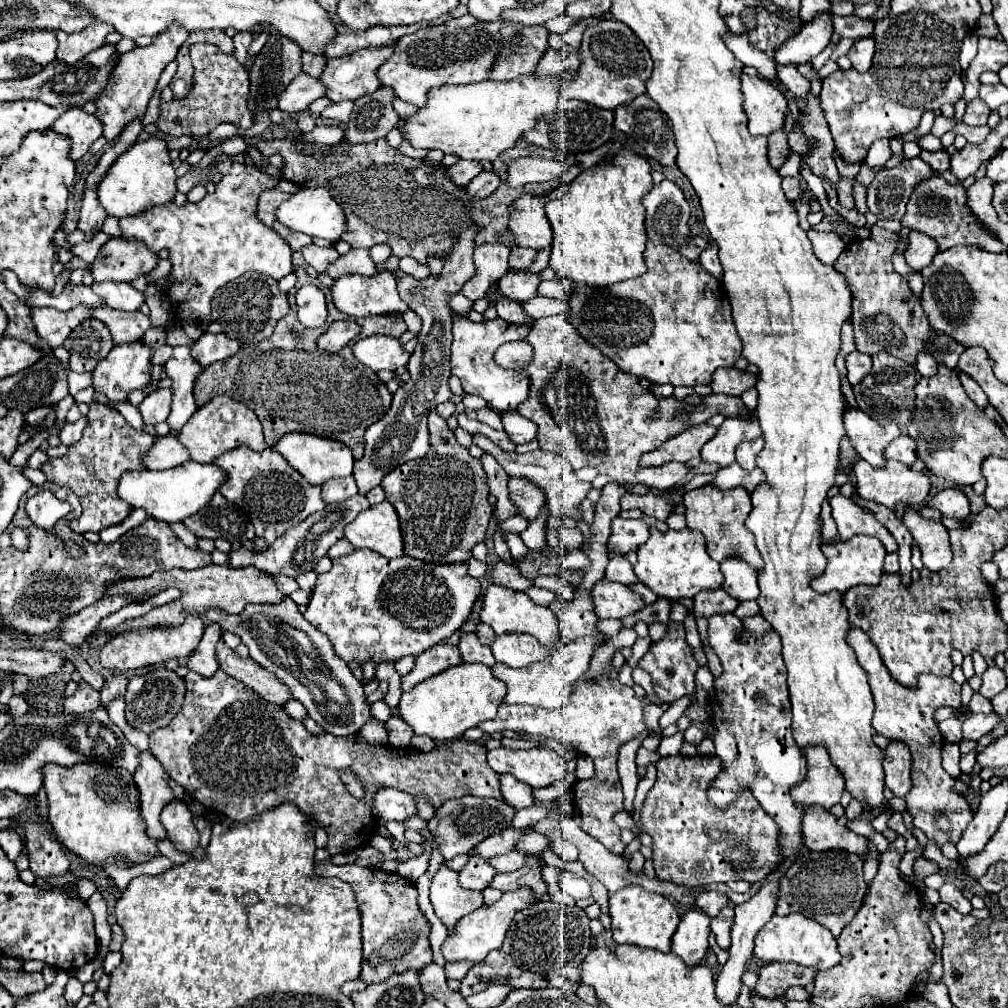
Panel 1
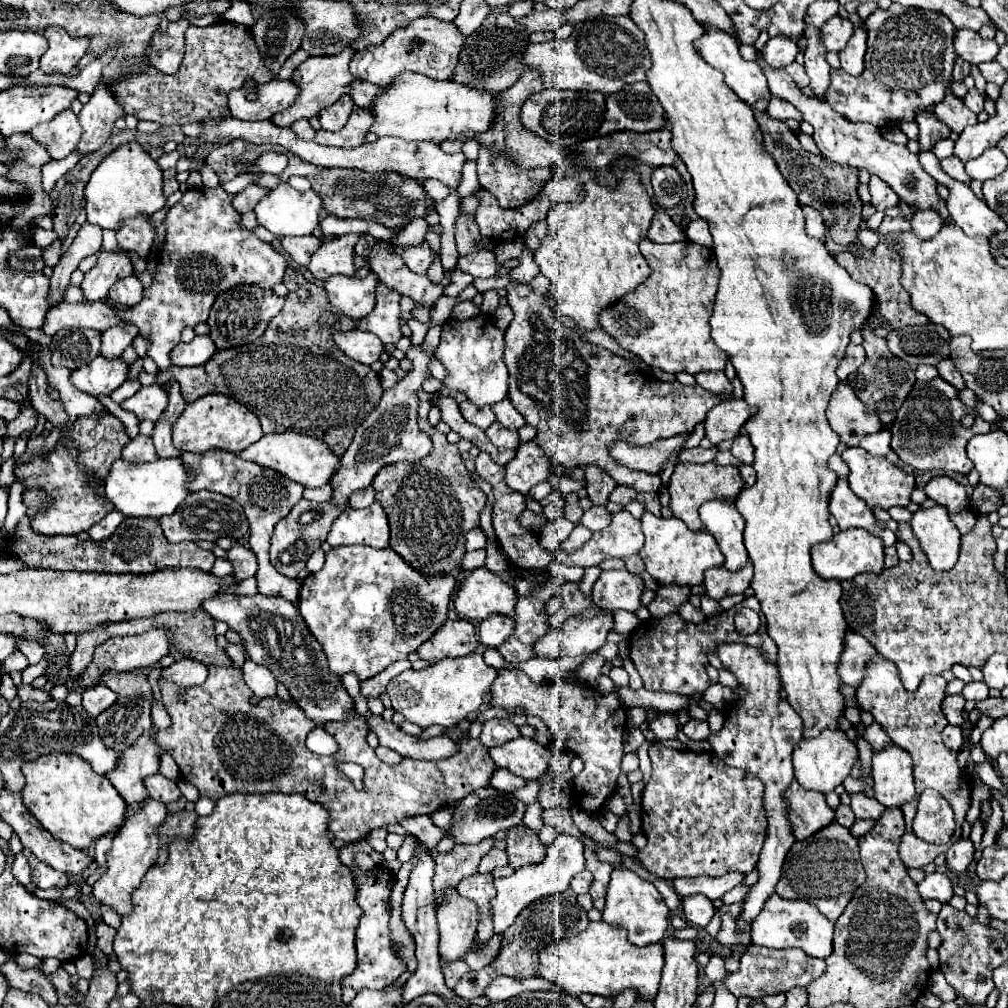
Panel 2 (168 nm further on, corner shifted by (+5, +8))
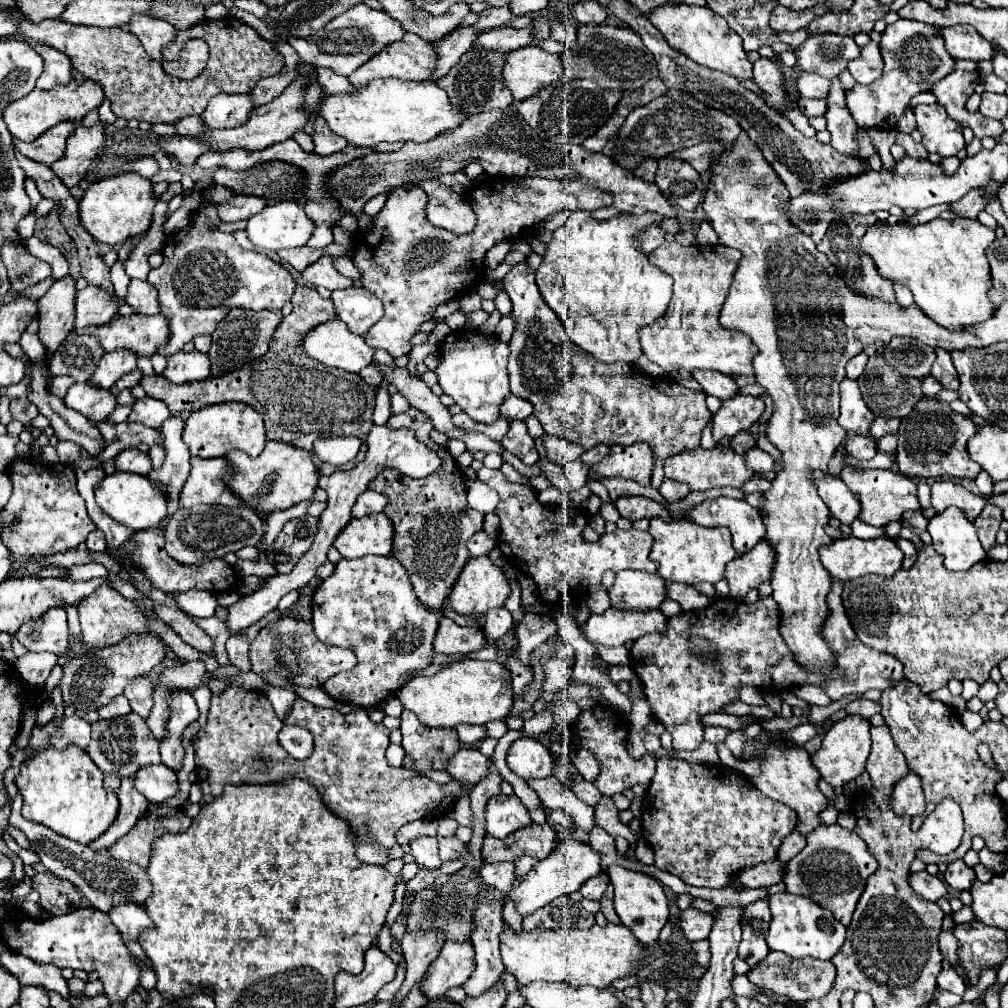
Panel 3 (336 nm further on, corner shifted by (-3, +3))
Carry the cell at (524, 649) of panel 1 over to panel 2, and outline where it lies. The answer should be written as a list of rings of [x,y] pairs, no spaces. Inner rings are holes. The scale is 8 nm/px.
[[[493,616],[481,622],[479,626],[479,642],[489,648],[499,648],[515,630],[515,620],[513,618],[501,618]]]

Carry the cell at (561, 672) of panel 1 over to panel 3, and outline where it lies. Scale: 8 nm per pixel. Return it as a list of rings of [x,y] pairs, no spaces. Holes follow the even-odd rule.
[[[613,611],[591,615],[583,625],[585,639],[595,645],[623,645],[627,641],[637,641],[647,633],[665,633],[667,617],[655,611]]]

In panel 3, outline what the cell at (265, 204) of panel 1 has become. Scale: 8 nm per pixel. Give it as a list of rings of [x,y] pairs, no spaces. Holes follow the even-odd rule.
[[[233,195],[219,205],[219,219],[223,223],[235,223],[253,217],[267,205],[267,199],[255,195]]]

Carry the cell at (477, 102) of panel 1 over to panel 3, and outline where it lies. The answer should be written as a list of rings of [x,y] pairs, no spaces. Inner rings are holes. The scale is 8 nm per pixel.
[[[375,79],[353,93],[325,95],[319,115],[325,119],[325,123],[329,125],[333,133],[345,137],[347,143],[355,147],[375,147],[381,141],[419,141],[423,143],[447,129],[461,125],[461,121],[465,119],[465,115],[461,115],[455,107],[451,107],[449,97],[445,97],[445,91],[441,91],[441,87],[437,87],[435,83],[429,83],[429,81],[401,83],[399,79]]]

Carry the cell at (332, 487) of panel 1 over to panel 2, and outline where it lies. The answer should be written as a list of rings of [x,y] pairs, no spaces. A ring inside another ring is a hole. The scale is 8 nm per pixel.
[[[325,484],[321,488],[305,488],[305,492],[303,492],[303,498],[313,500],[313,502],[327,502],[327,500],[331,500],[331,496],[333,496],[331,484]]]

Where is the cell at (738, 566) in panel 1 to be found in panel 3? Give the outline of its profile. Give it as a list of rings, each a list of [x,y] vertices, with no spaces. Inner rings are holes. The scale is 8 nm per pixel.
[[[717,497],[685,509],[683,515],[703,527],[727,527],[739,555],[753,549],[765,537],[761,515],[747,501]]]

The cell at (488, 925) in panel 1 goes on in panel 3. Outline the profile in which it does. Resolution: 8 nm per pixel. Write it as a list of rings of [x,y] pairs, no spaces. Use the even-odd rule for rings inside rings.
[[[565,839],[549,853],[549,857],[539,861],[537,867],[533,867],[523,879],[519,879],[515,883],[513,891],[509,891],[509,899],[513,899],[517,903],[517,911],[525,917],[525,915],[533,913],[535,909],[541,909],[543,905],[551,903],[555,897],[579,891],[579,887],[587,879],[597,877],[597,875],[603,875],[599,851],[595,851],[591,845],[581,843],[577,839]]]

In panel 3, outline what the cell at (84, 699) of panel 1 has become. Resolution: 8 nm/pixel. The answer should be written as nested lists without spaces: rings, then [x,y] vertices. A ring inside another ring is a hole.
[[[107,583],[97,587],[97,591],[93,591],[93,595],[89,595],[87,599],[81,599],[77,603],[77,611],[81,619],[81,639],[87,649],[101,649],[103,645],[113,645],[131,633],[149,633],[147,619],[139,611],[139,607],[135,607],[133,601],[121,597]]]

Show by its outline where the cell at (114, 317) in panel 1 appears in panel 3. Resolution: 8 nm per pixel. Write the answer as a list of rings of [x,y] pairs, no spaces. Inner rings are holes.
[[[131,351],[105,353],[89,379],[89,385],[97,389],[111,389],[119,377],[133,371],[135,367],[137,367],[137,355],[133,355]]]

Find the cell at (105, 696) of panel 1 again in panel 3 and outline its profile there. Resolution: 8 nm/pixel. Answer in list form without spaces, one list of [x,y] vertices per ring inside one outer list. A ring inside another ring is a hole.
[[[117,695],[109,701],[109,705],[101,707],[99,715],[101,719],[113,719],[113,717],[123,717],[123,715],[129,715],[131,713],[131,707],[129,707],[129,701],[125,695]]]

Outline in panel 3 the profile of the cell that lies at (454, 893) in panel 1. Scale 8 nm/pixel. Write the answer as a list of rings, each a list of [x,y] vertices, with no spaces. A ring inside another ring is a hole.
[[[445,943],[441,955],[433,961],[421,981],[421,993],[427,999],[443,997],[447,989],[459,987],[475,969],[475,951],[471,943]]]

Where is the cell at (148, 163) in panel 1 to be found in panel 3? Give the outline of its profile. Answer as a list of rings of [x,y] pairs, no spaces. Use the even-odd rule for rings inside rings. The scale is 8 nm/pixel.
[[[125,173],[115,179],[101,179],[93,183],[83,199],[79,201],[79,219],[81,225],[87,229],[87,233],[97,241],[111,247],[123,245],[129,237],[135,237],[149,229],[153,207],[157,199],[153,197],[153,185],[147,179],[141,179],[139,175]]]

